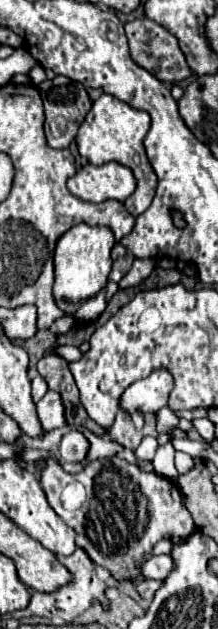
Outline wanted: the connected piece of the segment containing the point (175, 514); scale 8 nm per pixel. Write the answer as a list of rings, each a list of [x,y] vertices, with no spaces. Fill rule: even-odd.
[[[107,457],[107,459],[95,459],[95,469],[83,469],[79,473],[67,473],[55,459],[45,459],[45,469],[41,471],[41,487],[47,495],[49,505],[53,511],[77,533],[77,547],[81,547],[87,557],[95,563],[105,567],[117,581],[145,581],[143,573],[139,571],[139,563],[145,563],[151,557],[151,549],[157,541],[161,539],[171,539],[171,537],[187,537],[195,531],[195,523],[191,513],[187,511],[181,491],[177,483],[167,481],[155,473],[143,473],[139,467],[127,463],[121,457]],[[79,481],[87,489],[87,501],[81,505],[77,511],[67,511],[61,505],[61,491],[67,483]]]

